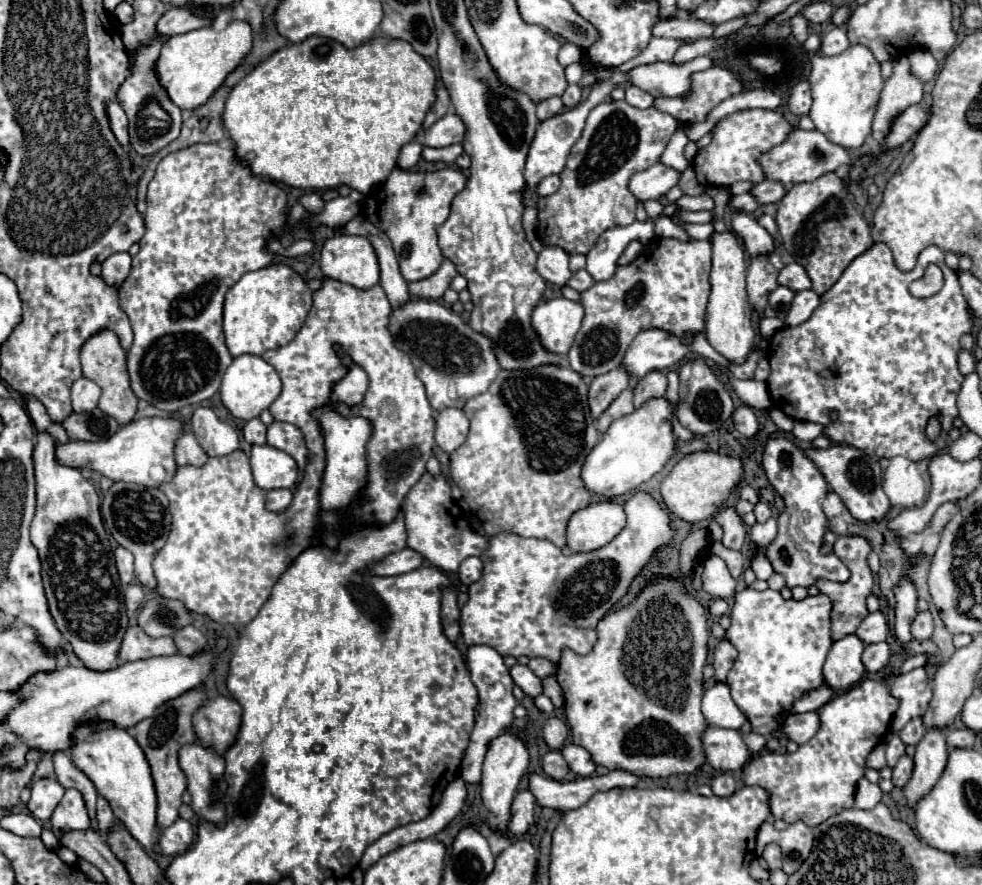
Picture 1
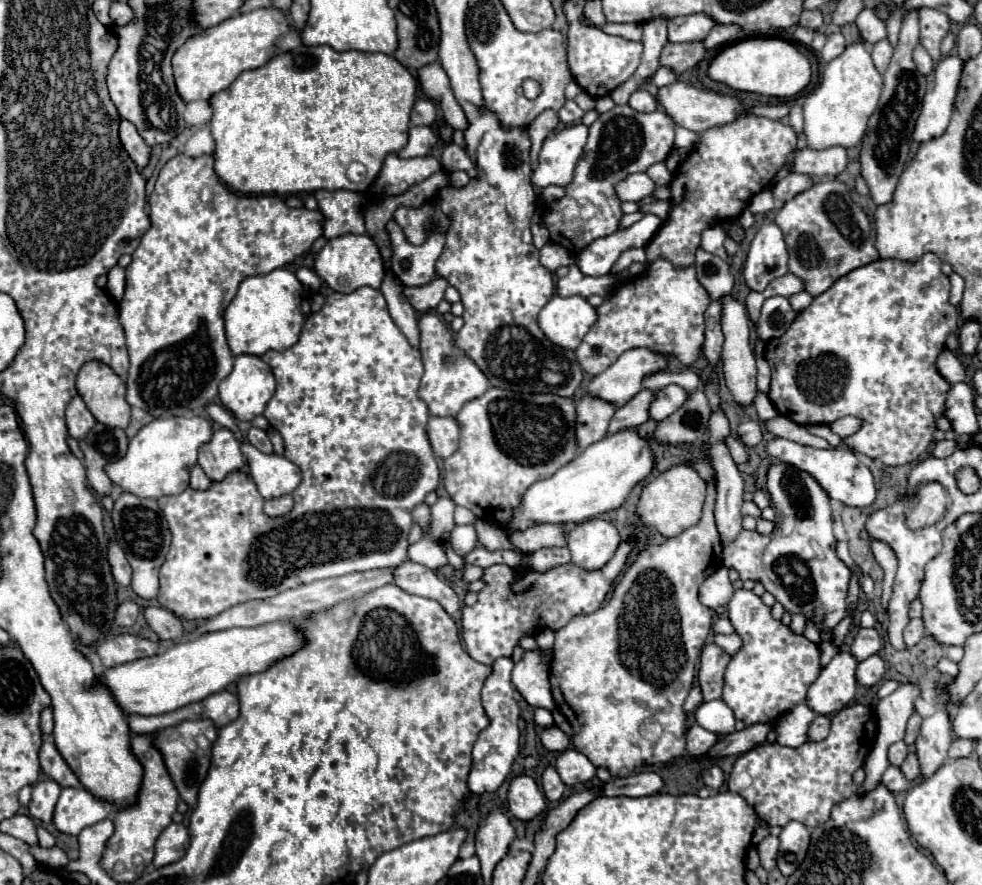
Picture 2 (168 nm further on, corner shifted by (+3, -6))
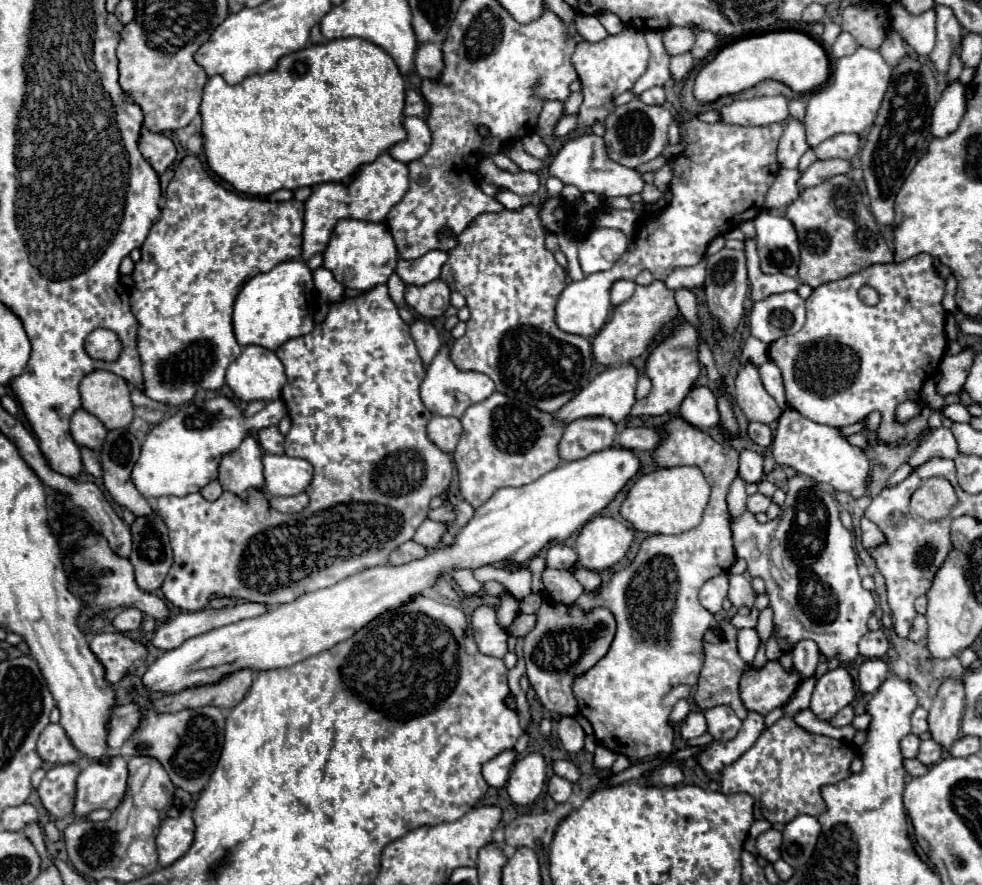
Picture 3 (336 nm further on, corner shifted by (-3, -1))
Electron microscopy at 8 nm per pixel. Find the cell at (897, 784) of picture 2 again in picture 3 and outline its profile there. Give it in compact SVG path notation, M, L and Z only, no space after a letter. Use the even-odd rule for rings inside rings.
M912 758L912 760L904 760L904 768L906 768L906 772L908 772L912 778L922 776L922 774L928 772L928 766L924 766L924 764L922 764L920 760L916 760L916 758Z

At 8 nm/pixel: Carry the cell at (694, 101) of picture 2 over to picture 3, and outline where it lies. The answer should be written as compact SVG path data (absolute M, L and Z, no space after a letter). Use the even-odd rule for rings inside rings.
M784 96L736 100L730 106L724 106L720 112L726 124L742 124L742 126L766 126L774 122L784 124L790 116L788 100Z

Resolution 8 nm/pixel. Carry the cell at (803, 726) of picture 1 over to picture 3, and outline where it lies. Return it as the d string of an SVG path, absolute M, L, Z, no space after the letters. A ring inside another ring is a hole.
M846 706L846 708L842 708L842 710L830 720L830 724L832 724L832 726L848 726L848 724L852 724L852 718L854 718L854 710L852 710L852 706Z

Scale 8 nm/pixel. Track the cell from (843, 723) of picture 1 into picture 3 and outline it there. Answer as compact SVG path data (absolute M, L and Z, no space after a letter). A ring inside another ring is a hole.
M782 716L760 734L750 750L746 750L736 762L722 770L722 792L750 794L754 802L760 804L762 816L772 824L788 824L800 814L820 816L826 810L820 788L848 778L854 756L856 750L850 742L834 740L822 734L810 734L800 728L794 718Z

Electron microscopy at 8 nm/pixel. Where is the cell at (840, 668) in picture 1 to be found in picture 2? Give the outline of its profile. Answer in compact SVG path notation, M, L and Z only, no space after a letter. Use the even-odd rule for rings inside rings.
M840 651L810 685L806 703L820 715L832 715L844 709L856 695L856 665L852 653Z

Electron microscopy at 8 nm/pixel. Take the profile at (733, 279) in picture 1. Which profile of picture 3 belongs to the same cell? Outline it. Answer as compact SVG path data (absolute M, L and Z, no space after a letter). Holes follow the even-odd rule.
M752 364L742 366L738 372L736 402L750 422L774 424L782 414L776 400L764 390L758 368Z

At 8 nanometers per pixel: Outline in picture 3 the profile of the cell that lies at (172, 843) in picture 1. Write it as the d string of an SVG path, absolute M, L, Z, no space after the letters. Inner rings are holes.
M182 810L178 818L166 818L160 824L156 846L158 846L158 860L160 866L170 866L178 858L182 858L188 846L194 840L194 822L192 810Z

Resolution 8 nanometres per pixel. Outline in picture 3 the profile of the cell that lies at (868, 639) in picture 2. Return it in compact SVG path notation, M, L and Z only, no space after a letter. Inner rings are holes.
M882 630L868 632L858 644L862 658L882 658L888 652L888 646L888 638Z

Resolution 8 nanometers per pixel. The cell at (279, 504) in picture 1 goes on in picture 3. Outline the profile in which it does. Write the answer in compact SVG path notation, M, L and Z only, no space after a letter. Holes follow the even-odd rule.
M302 492L296 496L288 496L288 498L270 498L270 506L276 508L278 512L284 512L284 514L302 512L308 506L308 496Z

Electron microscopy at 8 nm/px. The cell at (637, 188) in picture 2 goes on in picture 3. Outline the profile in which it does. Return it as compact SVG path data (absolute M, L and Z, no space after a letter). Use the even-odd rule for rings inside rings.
M582 134L578 138L568 140L562 150L554 156L550 164L550 176L556 176L564 184L572 184L582 192L594 192L598 196L630 196L630 194L640 194L644 188L642 176L632 170L624 168L618 162L612 162L606 154L606 144L600 136L596 134Z

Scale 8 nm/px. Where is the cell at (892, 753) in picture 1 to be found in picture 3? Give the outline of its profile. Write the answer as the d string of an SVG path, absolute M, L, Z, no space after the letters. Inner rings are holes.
M908 734L902 738L900 742L900 750L904 758L916 758L918 754L918 746L920 746L920 738L916 734Z

